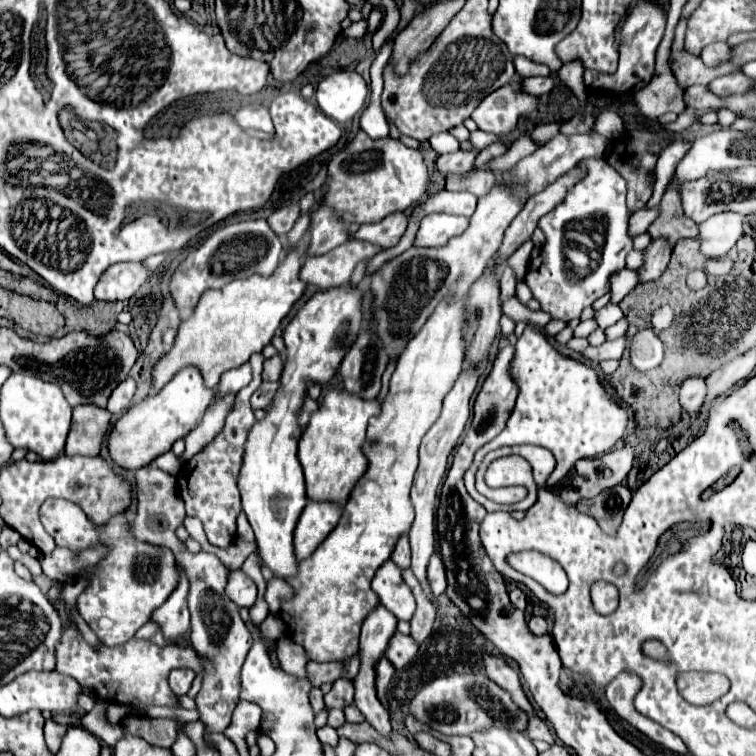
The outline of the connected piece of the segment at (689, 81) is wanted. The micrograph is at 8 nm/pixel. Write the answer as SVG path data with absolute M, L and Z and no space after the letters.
M681 18L675 28L675 40L673 40L673 50L671 50L671 72L677 78L681 88L693 86L693 84L709 84L713 78L729 72L739 72L739 64L723 64L719 68L709 68L701 62L701 58L689 54L683 46L685 38L685 28L687 28L687 18Z

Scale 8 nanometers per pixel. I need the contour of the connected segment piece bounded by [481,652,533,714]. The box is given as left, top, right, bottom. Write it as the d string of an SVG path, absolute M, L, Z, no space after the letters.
M485 652L485 654L481 656L481 660L483 660L483 668L485 668L487 676L489 676L495 684L499 684L501 688L505 688L505 690L511 694L513 702L515 702L521 710L525 710L525 712L531 714L533 708L531 708L531 702L527 700L527 696L525 696L525 692L523 692L519 674L517 674L503 658L499 658L499 656L493 656L493 654L487 654L487 652Z

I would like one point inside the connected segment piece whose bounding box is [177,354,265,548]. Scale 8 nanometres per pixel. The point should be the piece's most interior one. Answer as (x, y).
(208, 482)

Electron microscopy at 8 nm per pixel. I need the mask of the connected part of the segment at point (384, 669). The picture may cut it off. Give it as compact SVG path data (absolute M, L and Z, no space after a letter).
M381 658L379 664L377 664L377 696L379 696L379 700L383 702L383 706L387 706L387 704L385 704L385 702L387 702L387 700L385 700L385 690L387 690L387 686L389 686L389 682L391 682L393 672L395 672L393 664L391 664L387 658Z

